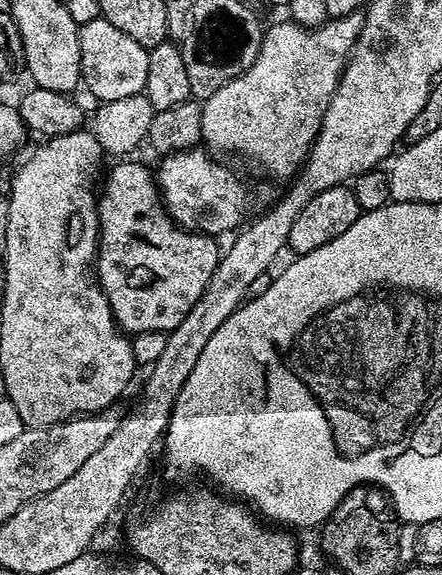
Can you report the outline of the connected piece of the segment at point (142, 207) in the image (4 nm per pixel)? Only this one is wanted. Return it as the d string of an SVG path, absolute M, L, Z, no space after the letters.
M134 159L119 160L118 166L106 177L106 190L98 197L98 259L96 272L102 290L106 292L108 303L114 312L114 320L119 330L127 334L160 331L169 333L196 307L196 299L204 295L212 271L216 271L220 256L220 245L213 236L195 233L175 225L166 206L162 204L155 174L146 165Z

